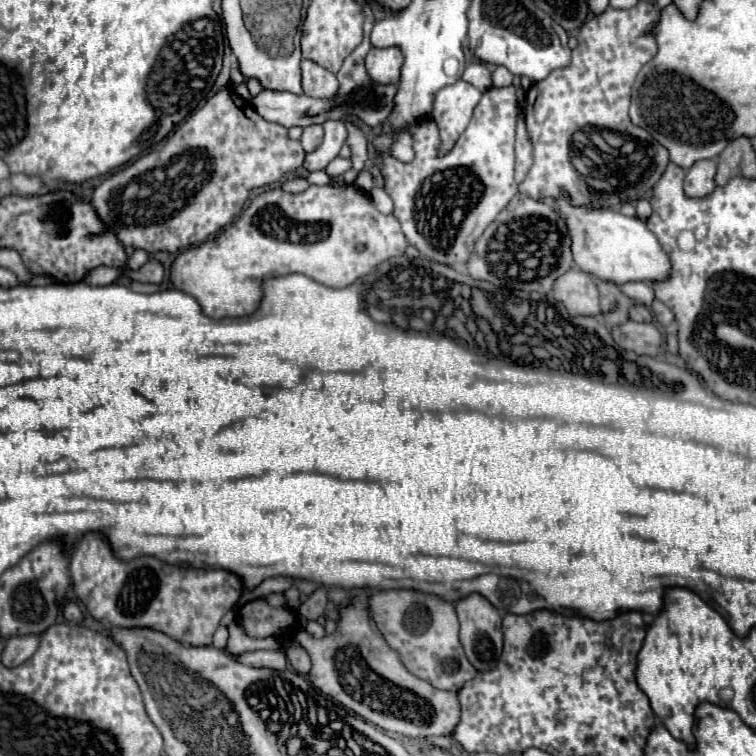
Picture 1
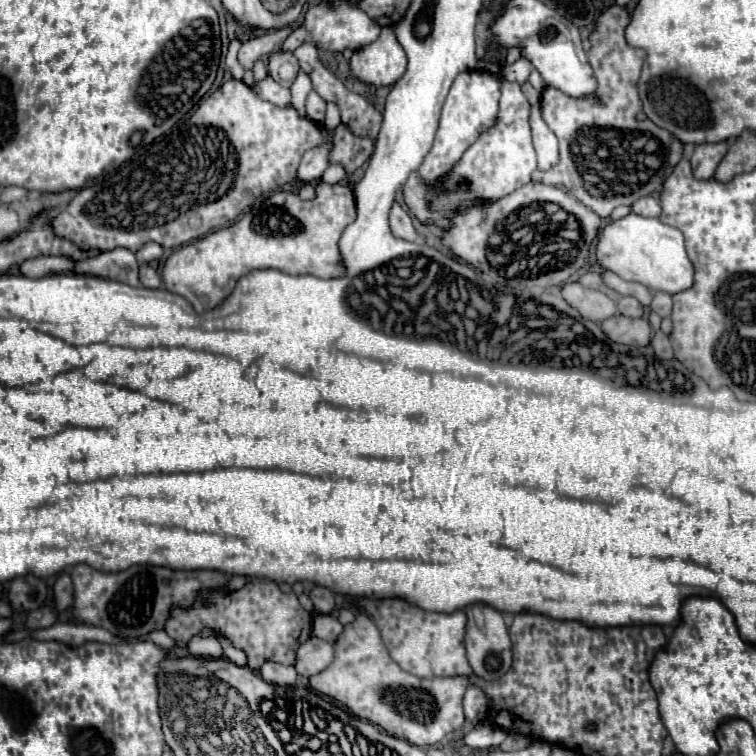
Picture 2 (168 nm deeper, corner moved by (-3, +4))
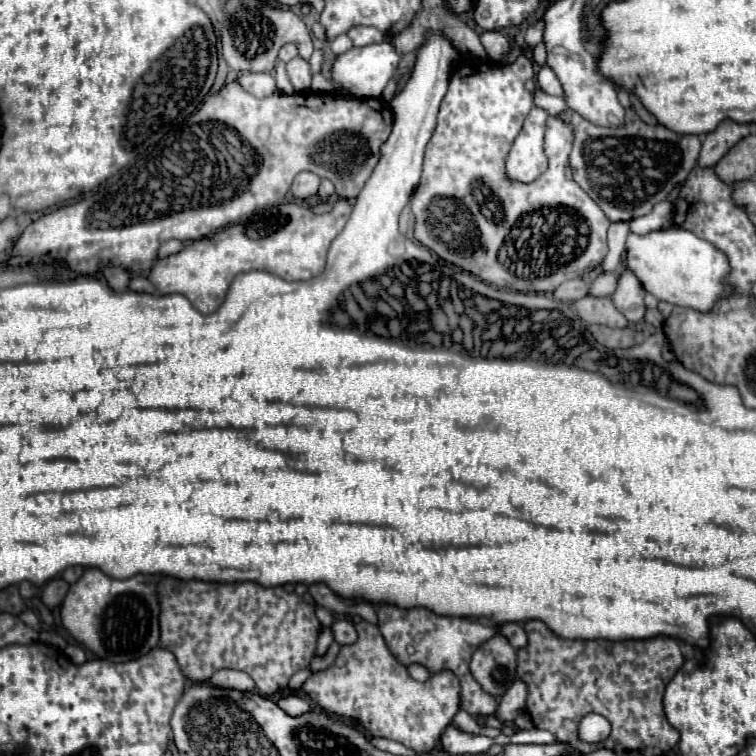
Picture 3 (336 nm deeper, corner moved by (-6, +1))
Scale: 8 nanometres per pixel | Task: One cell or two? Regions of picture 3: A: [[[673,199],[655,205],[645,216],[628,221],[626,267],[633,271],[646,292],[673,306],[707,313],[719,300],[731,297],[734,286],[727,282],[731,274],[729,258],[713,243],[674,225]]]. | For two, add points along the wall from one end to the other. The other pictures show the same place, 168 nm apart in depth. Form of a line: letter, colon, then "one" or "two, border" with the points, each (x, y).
A: two, border (674, 225), (648, 231), (645, 234), (629, 232)

